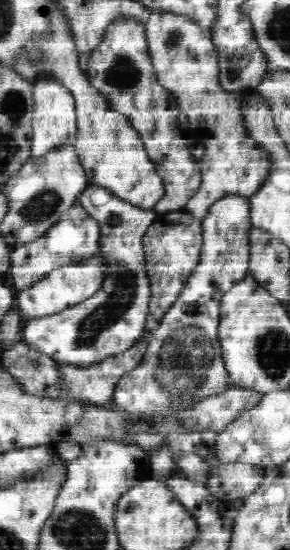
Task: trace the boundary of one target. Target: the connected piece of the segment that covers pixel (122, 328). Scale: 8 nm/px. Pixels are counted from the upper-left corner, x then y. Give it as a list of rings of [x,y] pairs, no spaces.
[[[90,184],[83,194],[80,194],[78,204],[84,207],[90,217],[100,225],[100,250],[107,261],[107,275],[100,290],[90,298],[74,306],[61,310],[58,314],[28,320],[19,339],[26,339],[35,350],[54,358],[60,365],[90,366],[102,362],[106,358],[116,357],[130,350],[145,333],[149,302],[151,300],[151,281],[146,269],[146,249],[144,238],[147,230],[155,221],[158,212],[152,208],[134,206],[110,191],[102,190],[100,186]]]

